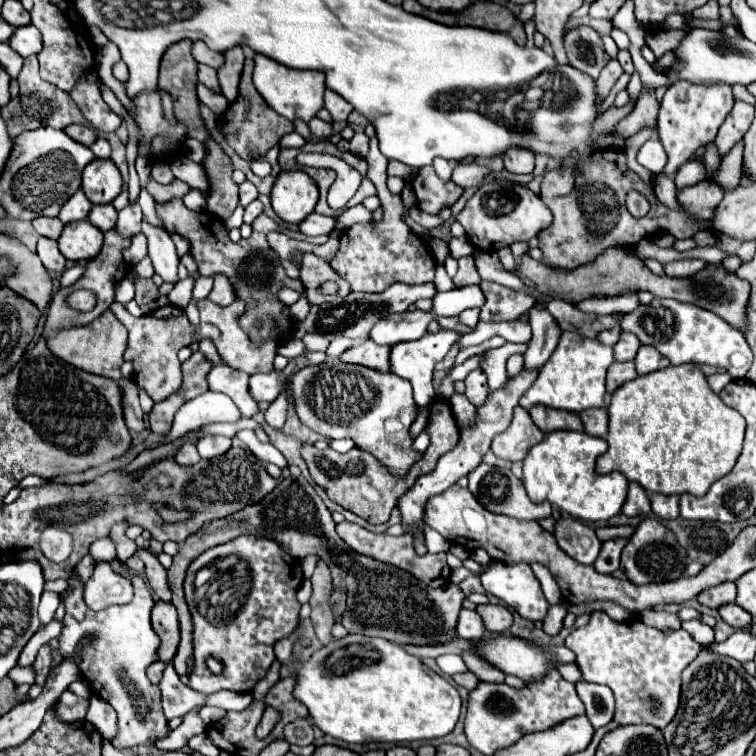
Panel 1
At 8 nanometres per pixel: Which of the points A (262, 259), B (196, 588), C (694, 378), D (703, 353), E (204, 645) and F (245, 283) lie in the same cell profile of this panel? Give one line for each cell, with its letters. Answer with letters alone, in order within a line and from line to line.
A F
B E
C
D

